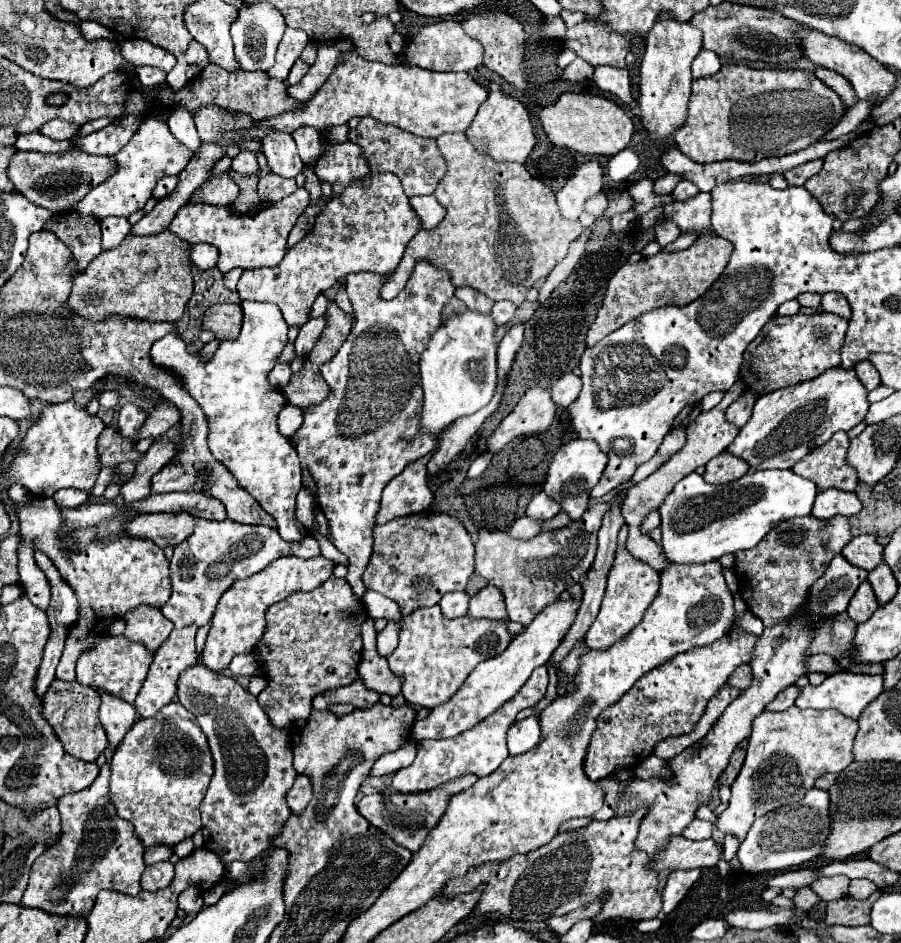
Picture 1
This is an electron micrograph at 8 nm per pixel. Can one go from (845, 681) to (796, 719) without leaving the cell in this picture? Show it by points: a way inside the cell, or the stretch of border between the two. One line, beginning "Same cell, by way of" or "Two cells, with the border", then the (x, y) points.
Two cells, with the border (794, 705), (797, 708), (803, 710), (833, 709), (841, 712), (841, 714), (843, 714), (843, 716), (846, 716), (848, 719), (858, 721)

